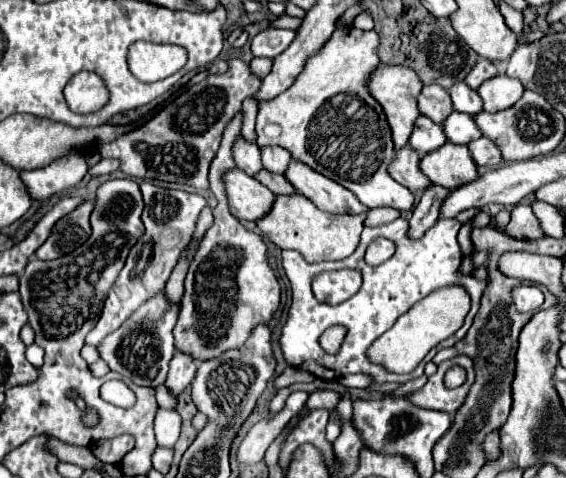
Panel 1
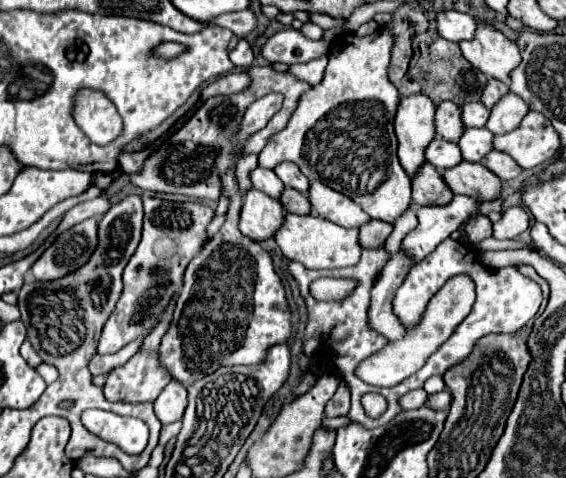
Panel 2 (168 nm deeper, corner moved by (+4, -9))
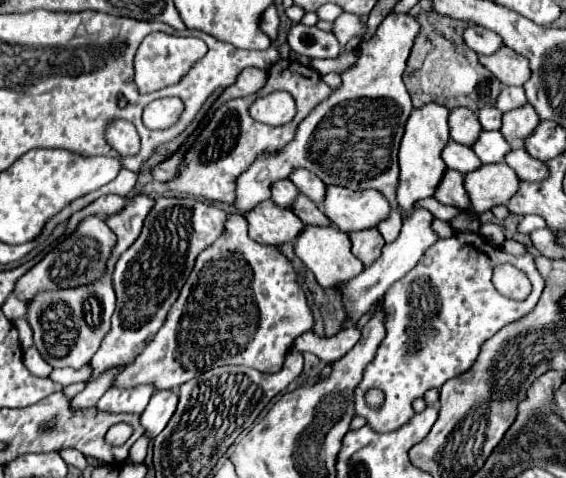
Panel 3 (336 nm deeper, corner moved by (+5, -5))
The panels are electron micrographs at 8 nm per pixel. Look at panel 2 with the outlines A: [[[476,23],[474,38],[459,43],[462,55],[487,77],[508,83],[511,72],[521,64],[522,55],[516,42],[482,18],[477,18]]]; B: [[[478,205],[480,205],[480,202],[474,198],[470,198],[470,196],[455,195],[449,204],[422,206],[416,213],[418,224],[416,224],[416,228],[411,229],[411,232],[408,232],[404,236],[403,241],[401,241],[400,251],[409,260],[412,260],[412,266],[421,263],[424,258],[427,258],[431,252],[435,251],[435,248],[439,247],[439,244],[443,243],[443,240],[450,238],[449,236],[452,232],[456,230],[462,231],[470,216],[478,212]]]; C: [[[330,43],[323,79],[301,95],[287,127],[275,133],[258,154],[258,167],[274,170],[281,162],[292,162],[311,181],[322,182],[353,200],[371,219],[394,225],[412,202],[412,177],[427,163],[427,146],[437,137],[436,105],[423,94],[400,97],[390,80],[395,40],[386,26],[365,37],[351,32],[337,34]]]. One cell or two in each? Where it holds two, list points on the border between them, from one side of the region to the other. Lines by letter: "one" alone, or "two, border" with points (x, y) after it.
A: one
B: one
C: two, border (400, 97), (393, 120), (394, 134), (397, 141), (396, 156), (402, 169), (411, 177)

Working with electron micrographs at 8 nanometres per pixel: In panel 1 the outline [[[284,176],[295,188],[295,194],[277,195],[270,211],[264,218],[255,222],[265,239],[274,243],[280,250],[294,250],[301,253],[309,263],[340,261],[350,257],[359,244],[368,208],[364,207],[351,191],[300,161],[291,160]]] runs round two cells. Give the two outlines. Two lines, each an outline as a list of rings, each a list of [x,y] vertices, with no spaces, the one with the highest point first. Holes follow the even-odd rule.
[[[291,160],[285,179],[295,192],[310,199],[318,209],[333,214],[359,214],[368,212],[351,191],[328,177],[314,171],[305,163]]]
[[[295,192],[290,195],[277,195],[270,211],[255,223],[265,239],[280,250],[294,250],[301,253],[309,263],[321,263],[340,261],[354,253],[364,229],[365,218],[366,213],[326,213],[318,209],[310,199]]]

